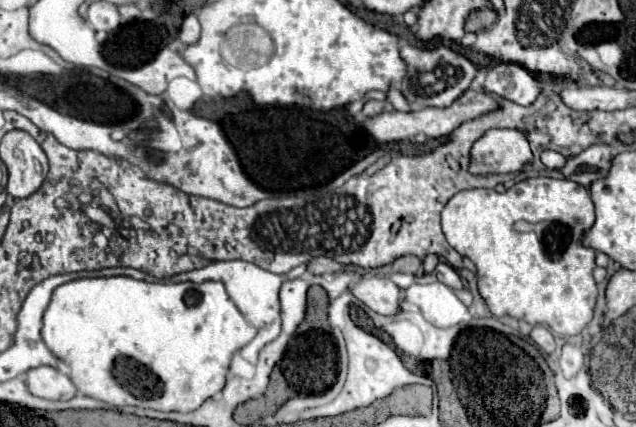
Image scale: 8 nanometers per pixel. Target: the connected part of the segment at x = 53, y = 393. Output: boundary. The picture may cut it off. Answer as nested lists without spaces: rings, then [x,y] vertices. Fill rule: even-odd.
[[[39,366],[29,370],[27,388],[33,396],[47,400],[69,400],[77,394],[73,382],[53,366]]]

